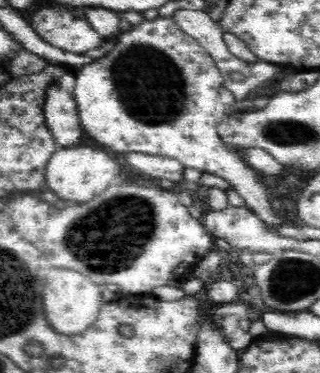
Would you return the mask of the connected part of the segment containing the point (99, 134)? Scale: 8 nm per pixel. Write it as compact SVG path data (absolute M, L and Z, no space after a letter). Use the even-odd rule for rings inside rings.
M173 16L144 20L140 25L132 25L128 31L121 31L117 39L118 44L104 57L78 68L76 79L70 84L84 133L96 141L98 147L113 151L120 157L132 151L166 156L177 159L184 167L194 167L201 172L217 175L230 183L230 187L244 198L244 206L258 215L265 225L276 229L289 223L279 208L271 205L272 197L277 195L273 178L250 167L240 153L228 150L216 134L219 115L224 115L226 110L218 94L224 78L202 46L178 27Z

